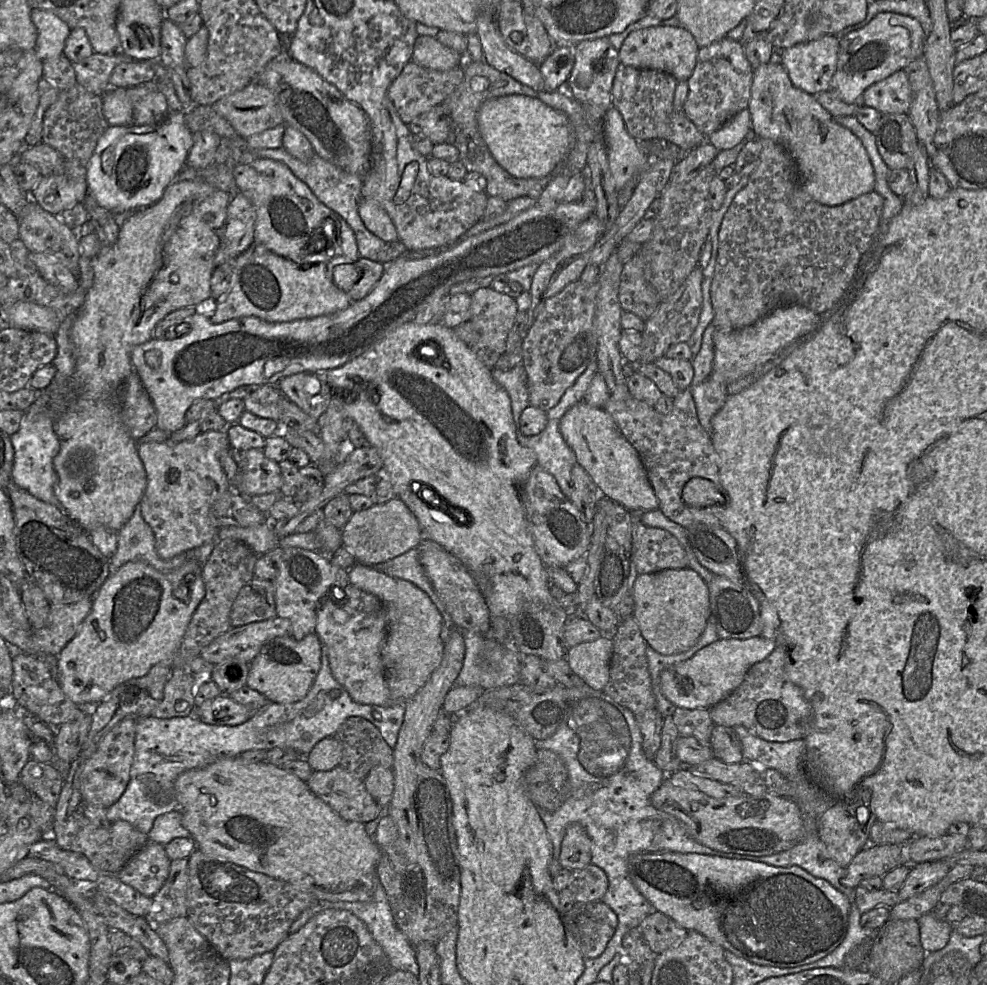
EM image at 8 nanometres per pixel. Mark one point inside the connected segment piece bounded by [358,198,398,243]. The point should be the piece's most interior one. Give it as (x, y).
(376, 220)

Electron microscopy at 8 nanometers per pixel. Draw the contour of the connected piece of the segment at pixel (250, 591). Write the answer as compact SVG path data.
M255 577L238 593L230 613L231 627L273 619L277 616L272 581Z

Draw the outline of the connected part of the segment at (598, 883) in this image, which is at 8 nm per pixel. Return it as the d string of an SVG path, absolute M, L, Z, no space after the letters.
M590 863L581 870L572 871L567 889L572 892L576 903L591 903L601 900L608 886L606 873Z

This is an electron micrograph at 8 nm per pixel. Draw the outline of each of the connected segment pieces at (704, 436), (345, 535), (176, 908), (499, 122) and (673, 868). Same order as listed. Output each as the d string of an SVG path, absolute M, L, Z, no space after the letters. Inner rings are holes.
M690 389L681 391L673 399L673 409L669 414L660 414L653 406L632 396L625 400L609 397L603 409L611 416L621 434L638 453L658 499L658 509L668 519L683 528L693 523L722 527L721 518L729 499L720 482L718 455L712 444L711 434L707 433L699 422ZM697 477L708 479L714 484L723 497L723 505L695 508L683 502L682 492L685 484Z
M398 498L383 504L373 504L370 508L353 512L342 530L342 546L366 566L381 566L410 549L417 548L422 541L419 523L408 507Z
M187 859L170 861L168 877L162 888L152 896L151 909L146 917L154 927L187 914Z
M511 94L486 100L478 112L479 131L495 160L517 178L548 175L570 149L567 116L538 98Z
M653 852L632 855L628 861L628 869L632 883L649 901L655 911L663 913L687 931L698 932L723 949L755 964L793 968L815 962L836 949L847 933L849 916L847 897L826 880L811 875L799 866L777 867L749 860L728 859L696 853Z

